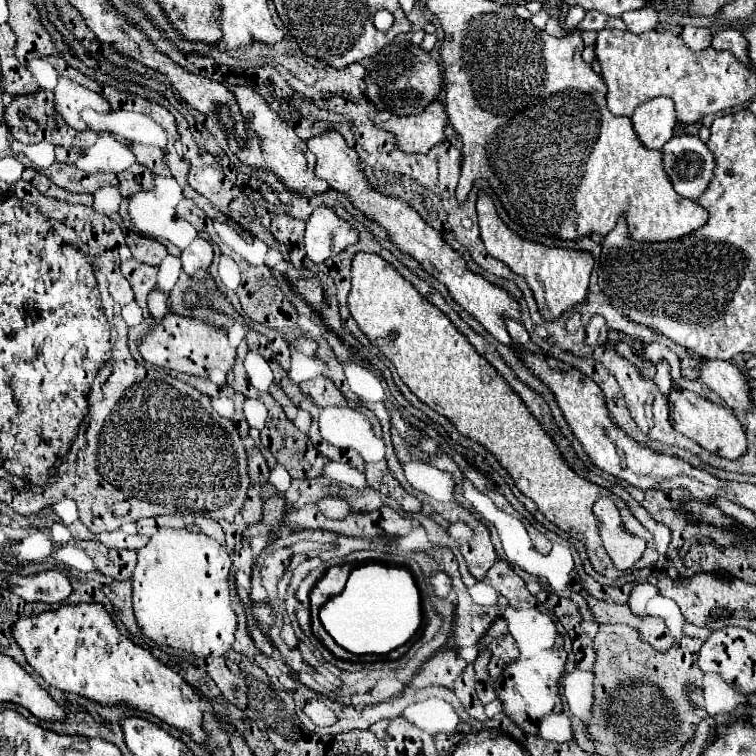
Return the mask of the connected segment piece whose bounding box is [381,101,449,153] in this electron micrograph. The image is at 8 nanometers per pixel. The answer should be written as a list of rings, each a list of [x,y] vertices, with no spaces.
[[[441,101],[431,103],[421,115],[391,117],[381,123],[381,129],[397,135],[397,145],[405,153],[427,153],[445,141],[445,127],[449,127],[449,121]]]

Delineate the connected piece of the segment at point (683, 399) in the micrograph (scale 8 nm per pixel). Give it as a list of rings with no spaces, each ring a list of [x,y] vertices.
[[[671,389],[671,395],[669,395],[669,401],[673,405],[673,413],[671,413],[671,419],[673,419],[673,427],[691,437],[693,441],[697,441],[703,449],[711,451],[711,453],[717,453],[725,459],[737,459],[739,455],[745,453],[747,449],[747,433],[743,429],[743,425],[737,421],[737,417],[731,413],[731,409],[719,405],[719,403],[713,403],[697,393],[687,393],[683,389]]]

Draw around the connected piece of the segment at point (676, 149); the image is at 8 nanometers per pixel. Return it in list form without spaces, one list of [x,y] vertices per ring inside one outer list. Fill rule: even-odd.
[[[677,135],[663,147],[663,165],[675,191],[697,201],[711,183],[715,155],[697,135]]]

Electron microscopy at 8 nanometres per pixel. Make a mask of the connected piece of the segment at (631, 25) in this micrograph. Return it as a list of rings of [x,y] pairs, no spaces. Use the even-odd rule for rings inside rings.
[[[643,7],[635,11],[627,11],[621,15],[623,23],[631,33],[647,33],[657,27],[657,11],[653,7]]]

